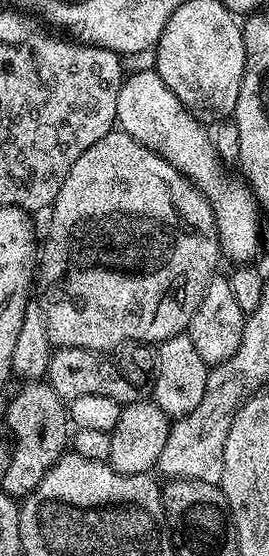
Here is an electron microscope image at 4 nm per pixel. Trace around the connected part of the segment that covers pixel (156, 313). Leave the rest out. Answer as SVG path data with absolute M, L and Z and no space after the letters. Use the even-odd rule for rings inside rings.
M114 128L107 136L103 136L103 140L95 140L95 144L91 144L91 148L87 148L87 152L83 152L75 164L71 164L71 172L67 172L67 180L63 180L63 188L59 188L59 196L55 196L48 214L49 235L43 238L39 250L35 294L41 297L39 305L47 322L47 336L54 347L111 350L126 344L160 344L171 336L188 331L189 322L203 300L207 284L218 273L217 261L222 261L223 255L221 243L217 241L217 225L211 204L192 182L188 182L175 167L167 164L167 160L127 136L124 130Z

